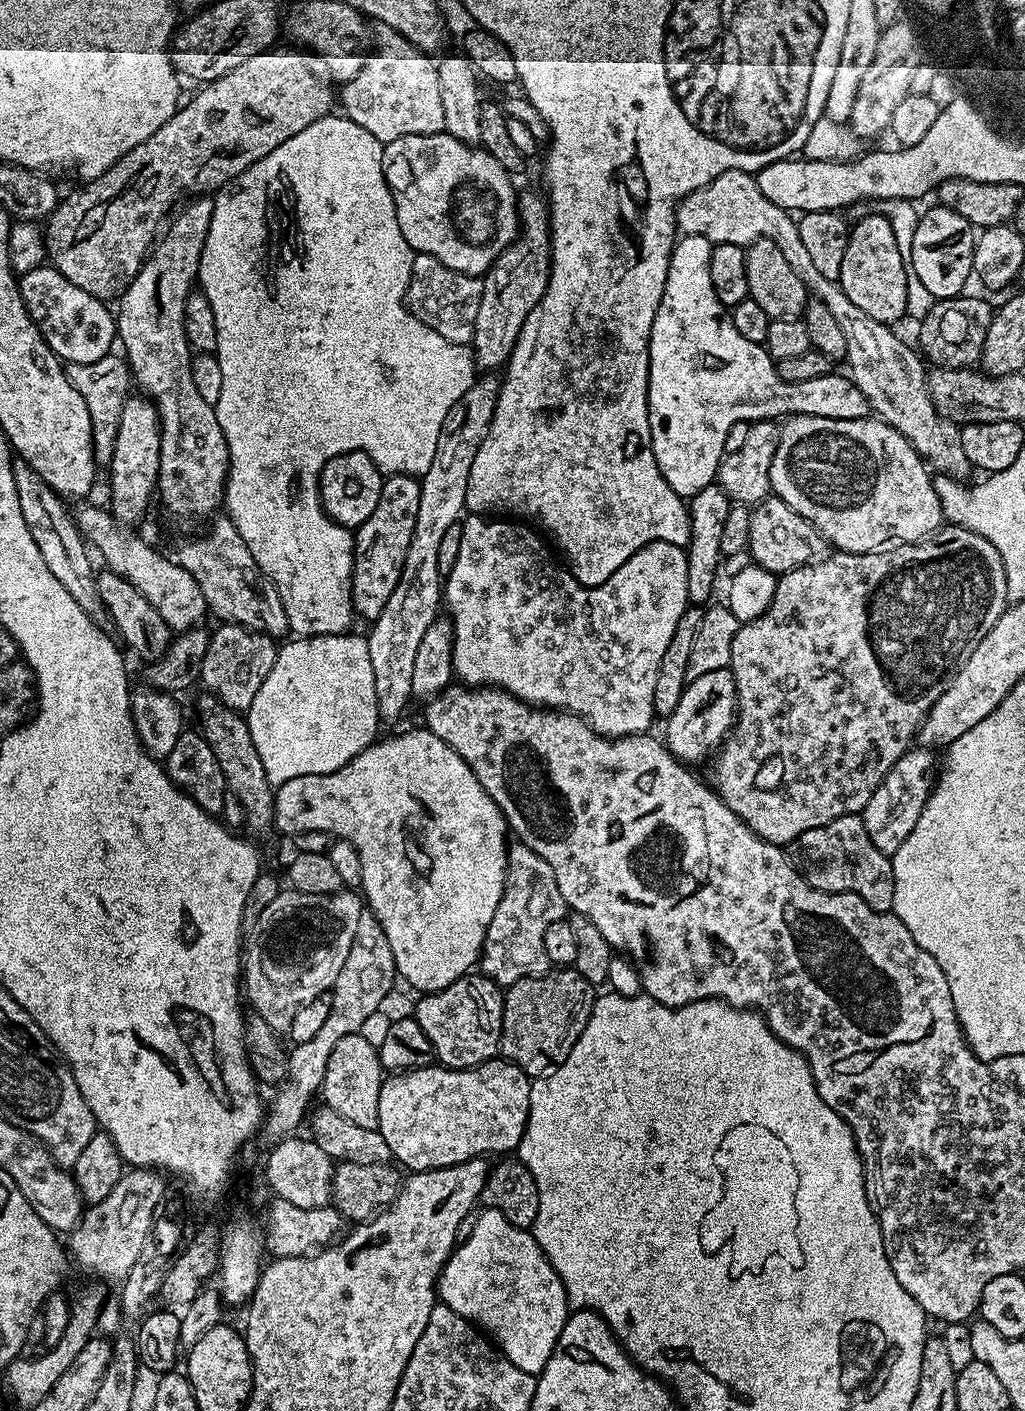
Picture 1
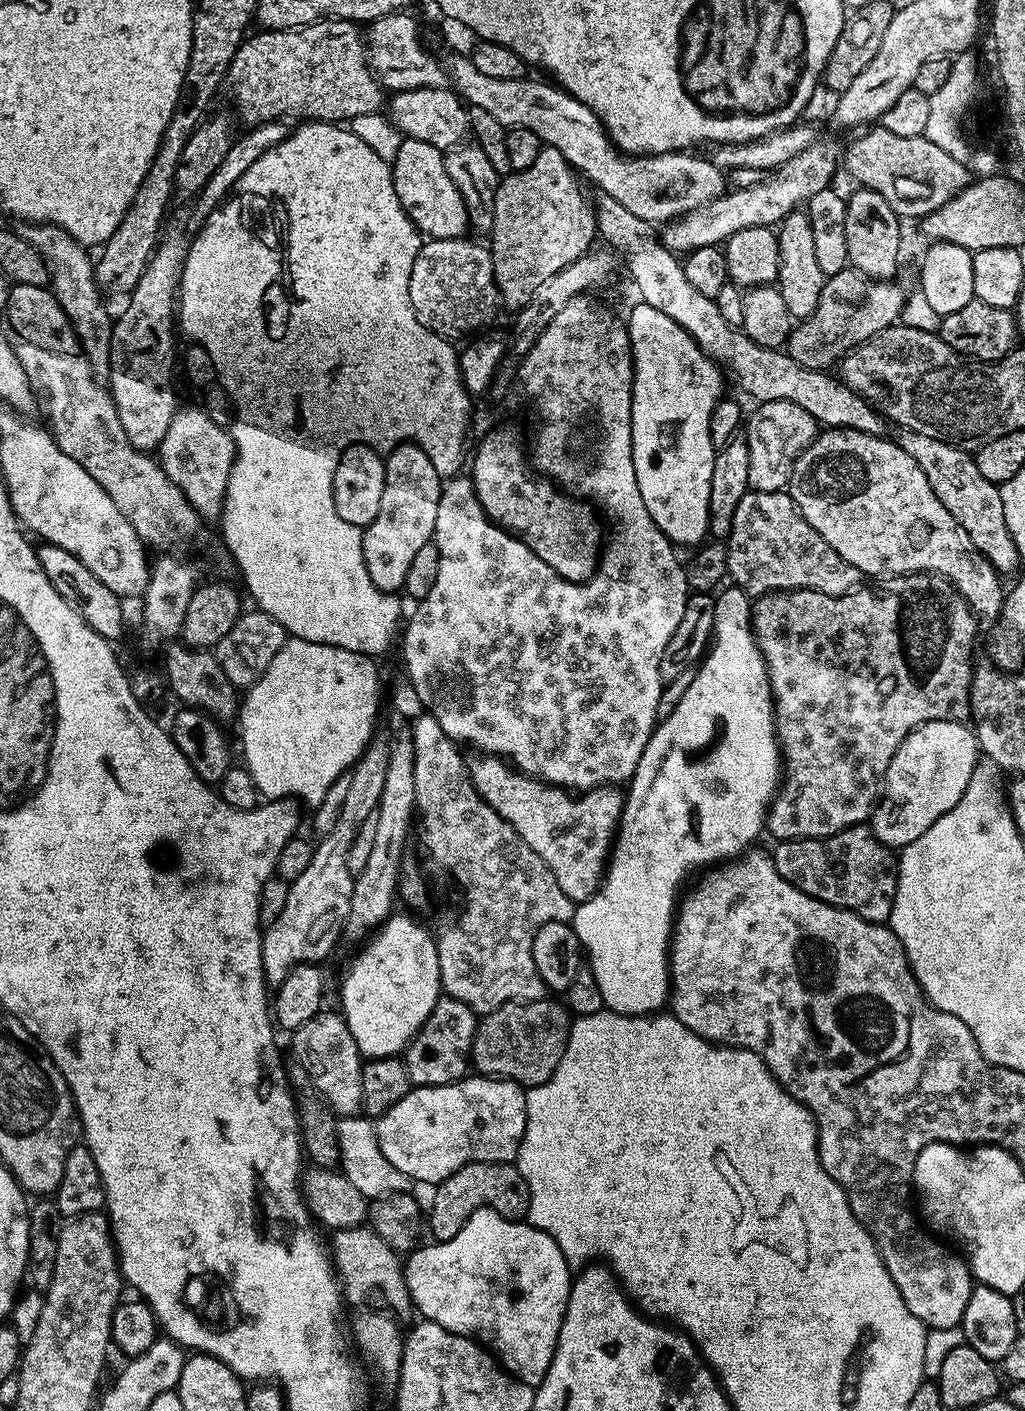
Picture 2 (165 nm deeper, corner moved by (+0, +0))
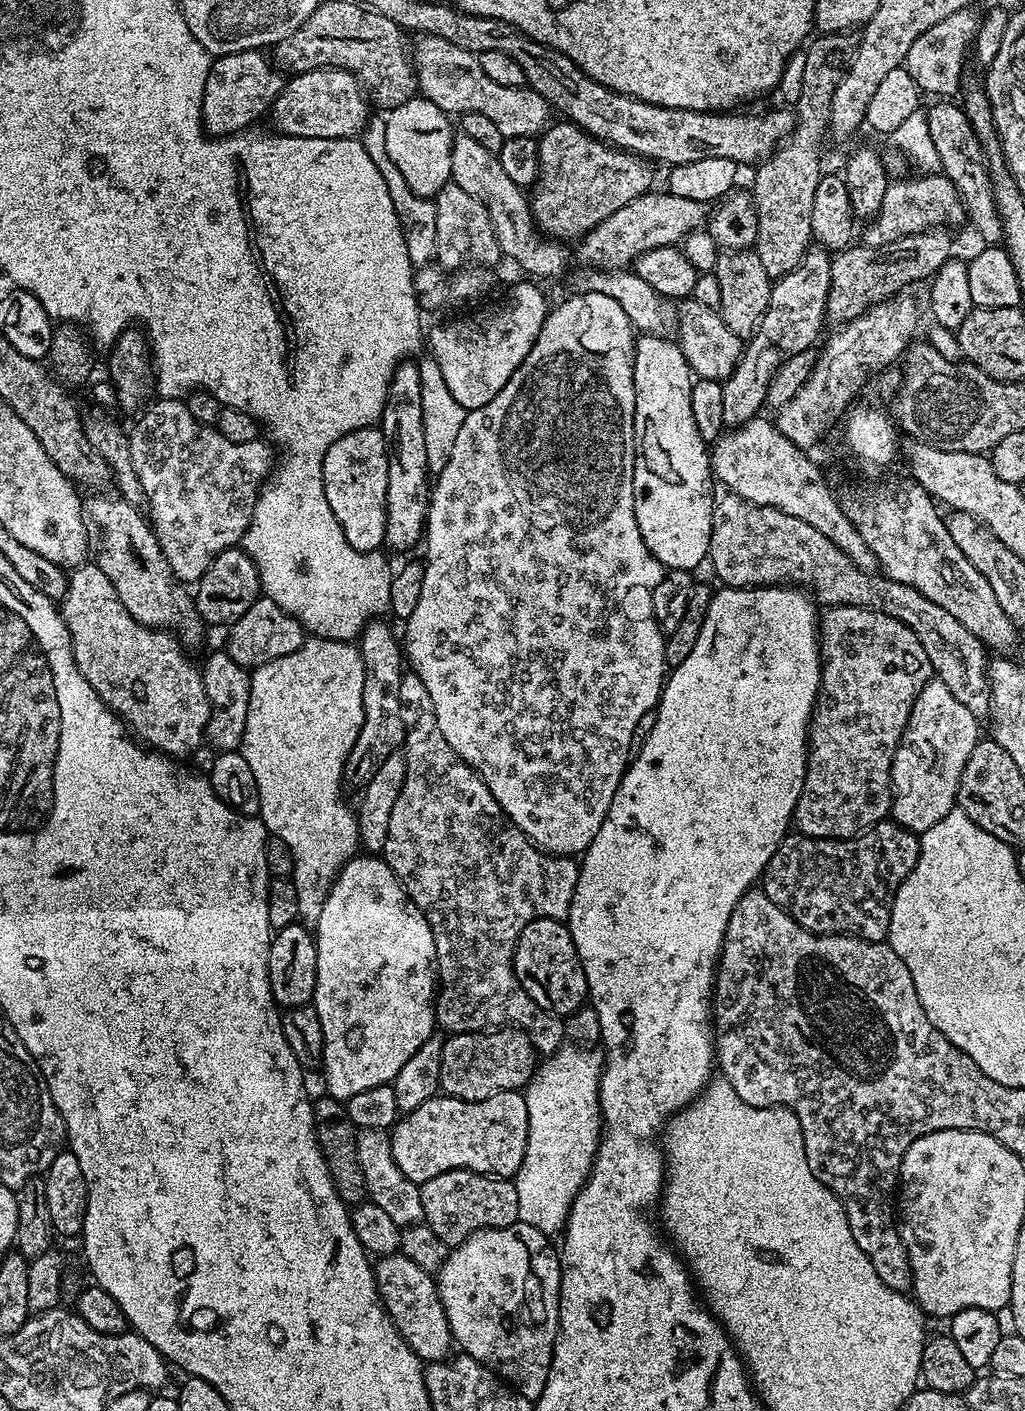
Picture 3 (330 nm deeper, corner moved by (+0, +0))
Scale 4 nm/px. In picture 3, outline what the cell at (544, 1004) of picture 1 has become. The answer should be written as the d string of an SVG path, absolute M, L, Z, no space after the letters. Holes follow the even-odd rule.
M511 1026L449 1035L442 1046L440 1092L459 1100L485 1100L495 1092L523 1089L538 1068L538 1053L528 1033Z

